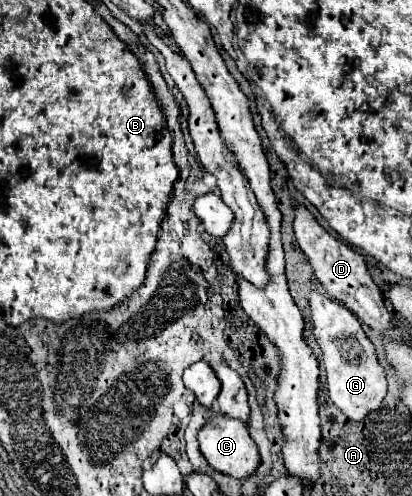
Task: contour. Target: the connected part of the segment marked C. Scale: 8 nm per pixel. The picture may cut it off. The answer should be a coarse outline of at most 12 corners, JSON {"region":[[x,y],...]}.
{"region":[[224,412],[198,432],[214,470],[246,478],[260,464],[242,420]]}

